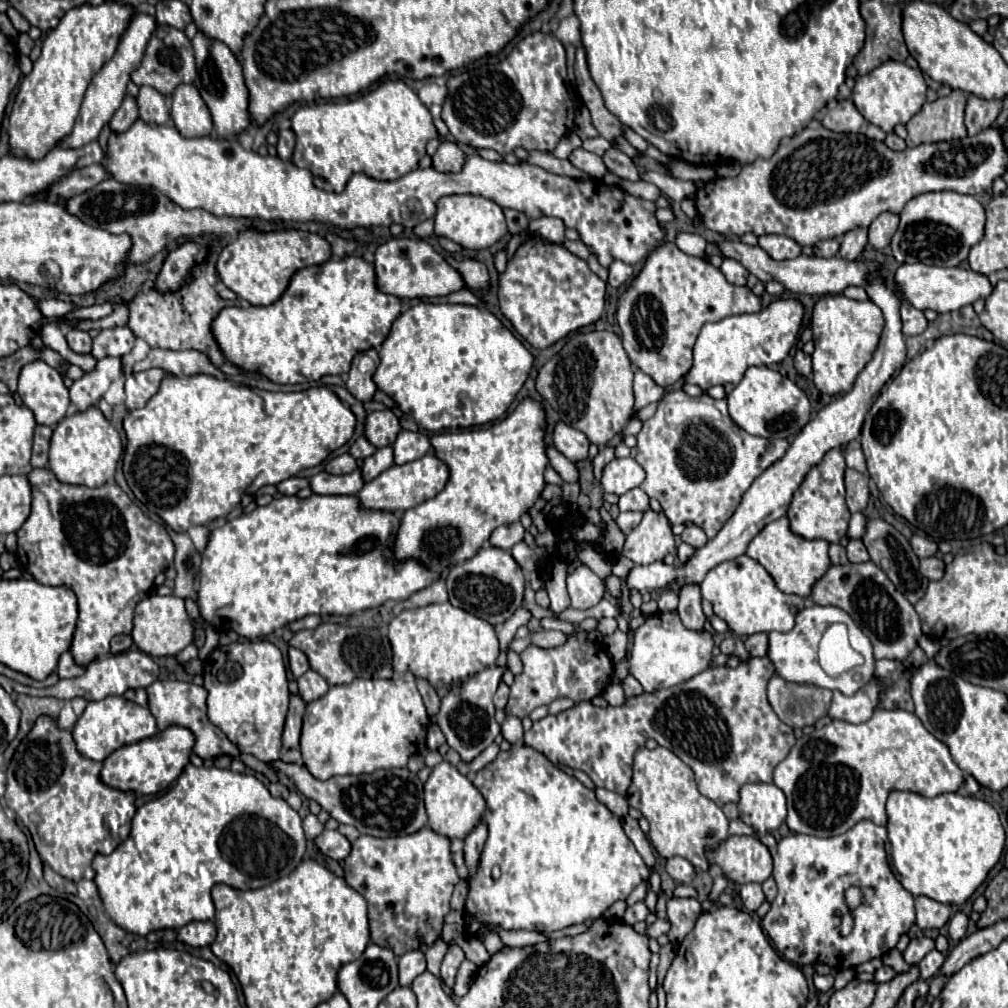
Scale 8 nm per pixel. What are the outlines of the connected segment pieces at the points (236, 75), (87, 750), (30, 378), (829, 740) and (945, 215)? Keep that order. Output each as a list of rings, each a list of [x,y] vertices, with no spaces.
[[[200,31],[196,33],[192,45],[194,45],[194,53],[196,53],[196,67],[198,67],[194,87],[198,89],[200,97],[204,99],[204,103],[210,109],[216,135],[220,139],[230,139],[234,135],[244,133],[252,125],[250,113],[248,113],[248,97],[250,95],[246,89],[238,59],[234,57],[234,53],[224,43],[212,41],[206,35],[202,35]]]
[[[110,695],[110,697],[102,699],[102,701],[90,701],[88,703],[82,717],[74,725],[72,735],[74,735],[78,751],[84,757],[90,757],[94,761],[104,761],[118,747],[148,739],[156,731],[158,731],[156,729],[156,719],[146,707],[140,707],[140,705],[136,705],[136,703],[132,703],[132,701],[124,699],[124,697]]]
[[[44,361],[28,363],[18,379],[18,395],[34,413],[38,425],[56,427],[66,415],[70,399],[62,375]]]
[[[876,709],[872,719],[860,725],[846,721],[832,721],[810,735],[804,735],[790,749],[788,757],[774,769],[774,785],[786,793],[790,831],[814,837],[834,837],[852,829],[858,821],[870,819],[876,825],[886,825],[886,799],[890,791],[912,791],[922,797],[936,797],[942,793],[956,793],[964,785],[962,769],[952,761],[948,747],[936,739],[922,721],[902,709]]]
[[[956,191],[922,193],[910,199],[900,213],[900,227],[892,237],[892,253],[900,265],[904,263],[926,263],[936,267],[960,265],[970,249],[982,239],[986,225],[984,207],[972,195]]]

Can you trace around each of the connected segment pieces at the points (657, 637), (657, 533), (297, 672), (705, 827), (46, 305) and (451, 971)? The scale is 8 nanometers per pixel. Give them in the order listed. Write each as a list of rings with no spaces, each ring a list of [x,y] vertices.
[[[656,613],[634,631],[630,675],[634,675],[640,681],[646,693],[654,693],[662,687],[674,687],[710,667],[712,647],[712,635],[706,631],[698,633],[686,629],[678,613]]]
[[[652,509],[644,511],[642,523],[626,537],[624,555],[636,565],[648,565],[662,561],[668,553],[674,553],[674,535],[670,521],[664,513],[654,513]]]
[[[296,647],[288,649],[288,663],[290,663],[290,671],[294,673],[294,677],[300,677],[300,675],[304,675],[310,669],[308,657]]]
[[[664,747],[638,749],[634,755],[634,775],[628,789],[628,803],[636,807],[650,823],[650,843],[660,857],[684,857],[696,869],[708,871],[706,851],[718,849],[728,837],[728,819],[724,811],[698,791],[692,769]]]
[[[42,299],[38,301],[38,309],[42,311],[44,317],[62,317],[68,311],[72,311],[76,305],[74,303],[64,303],[58,299]]]
[[[450,945],[450,947],[448,947],[448,953],[446,953],[444,961],[442,961],[442,979],[444,979],[444,983],[446,983],[448,987],[454,985],[456,969],[458,969],[458,965],[460,965],[462,961],[464,961],[464,951],[462,951],[462,947]]]

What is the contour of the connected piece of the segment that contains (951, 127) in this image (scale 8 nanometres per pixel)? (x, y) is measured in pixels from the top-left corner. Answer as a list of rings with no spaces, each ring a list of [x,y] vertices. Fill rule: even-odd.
[[[952,91],[948,97],[940,97],[932,103],[926,101],[920,113],[906,123],[906,145],[918,147],[920,143],[938,143],[966,137],[964,107],[966,93],[962,91]]]

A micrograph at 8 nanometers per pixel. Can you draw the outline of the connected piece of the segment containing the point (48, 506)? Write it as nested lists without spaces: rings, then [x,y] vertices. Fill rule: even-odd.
[[[32,469],[28,473],[32,487],[32,513],[18,529],[18,565],[44,585],[70,585],[78,597],[78,623],[72,639],[72,655],[78,665],[88,665],[96,657],[102,659],[110,653],[110,641],[118,635],[128,635],[134,627],[134,607],[150,595],[154,577],[166,571],[174,559],[174,543],[164,525],[152,521],[130,497],[108,481],[98,489],[64,485],[50,469]]]

